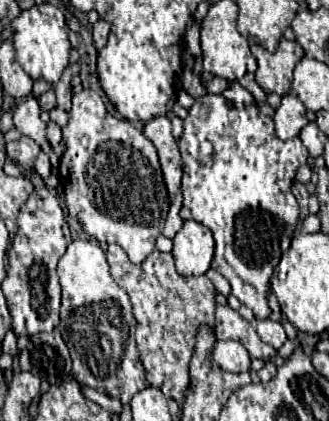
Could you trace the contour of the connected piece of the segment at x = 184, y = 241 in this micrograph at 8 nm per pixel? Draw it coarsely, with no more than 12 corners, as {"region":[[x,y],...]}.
{"region":[[193,219],[173,237],[177,273],[203,275],[215,241]]}

